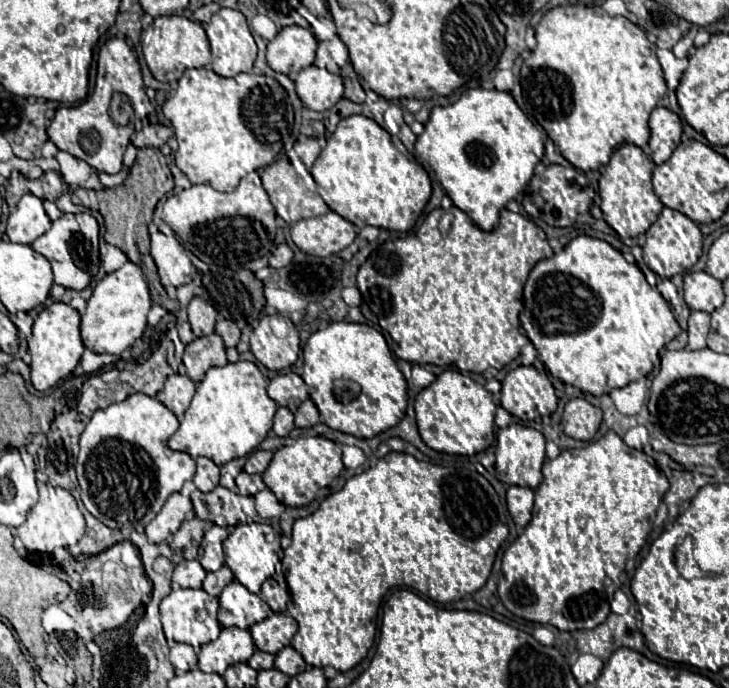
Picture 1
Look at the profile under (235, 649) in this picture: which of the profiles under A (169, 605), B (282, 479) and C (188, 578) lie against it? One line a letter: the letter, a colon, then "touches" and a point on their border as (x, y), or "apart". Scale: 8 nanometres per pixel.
A: touches (211, 641)
B: apart
C: apart

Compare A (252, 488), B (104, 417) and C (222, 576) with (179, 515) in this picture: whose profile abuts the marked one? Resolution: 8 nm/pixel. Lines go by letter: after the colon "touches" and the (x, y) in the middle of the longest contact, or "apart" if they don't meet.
A: apart
B: touches (160, 510)
C: apart

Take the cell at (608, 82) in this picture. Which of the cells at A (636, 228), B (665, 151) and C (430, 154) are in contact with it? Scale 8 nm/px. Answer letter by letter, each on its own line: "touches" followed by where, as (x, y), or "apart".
A: touches (622, 146)
B: touches (649, 127)
C: touches (536, 123)

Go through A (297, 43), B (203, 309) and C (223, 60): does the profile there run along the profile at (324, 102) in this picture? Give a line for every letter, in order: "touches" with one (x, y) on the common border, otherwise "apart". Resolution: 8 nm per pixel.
A: touches (305, 67)
B: apart
C: apart

